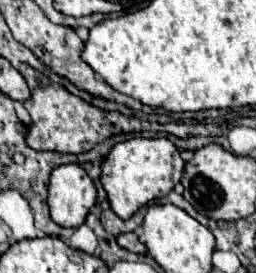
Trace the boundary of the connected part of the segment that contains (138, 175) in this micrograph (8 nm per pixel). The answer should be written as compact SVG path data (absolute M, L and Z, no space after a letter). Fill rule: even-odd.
M132 138L132 140L126 140L126 142L112 146L112 150L108 152L108 156L102 162L100 180L102 180L102 186L108 194L108 202L110 202L112 210L116 212L116 216L120 216L122 220L128 220L138 208L146 206L152 200L168 196L168 192L180 182L182 172L184 172L184 160L180 158L180 150L168 138L156 138L156 140Z

